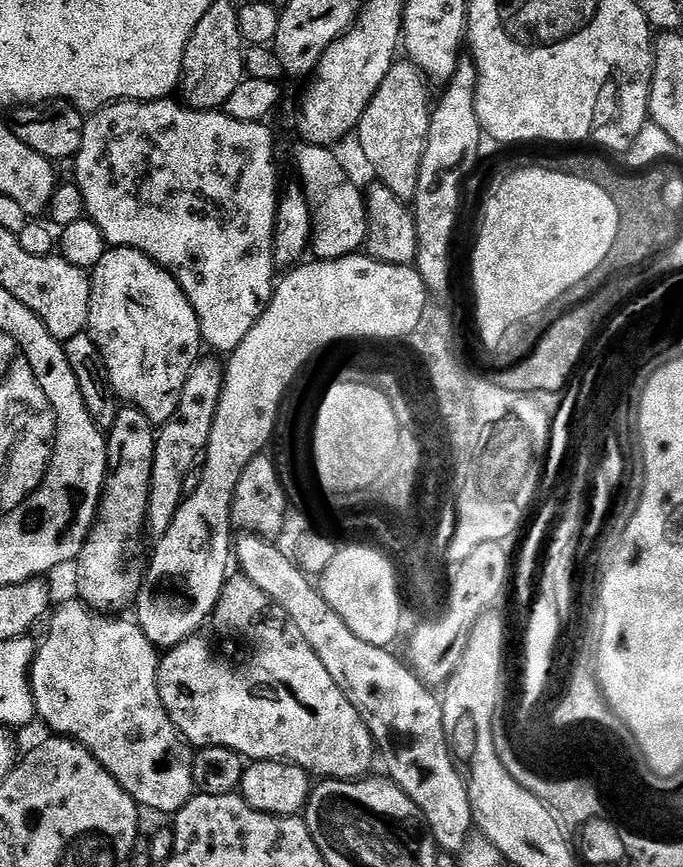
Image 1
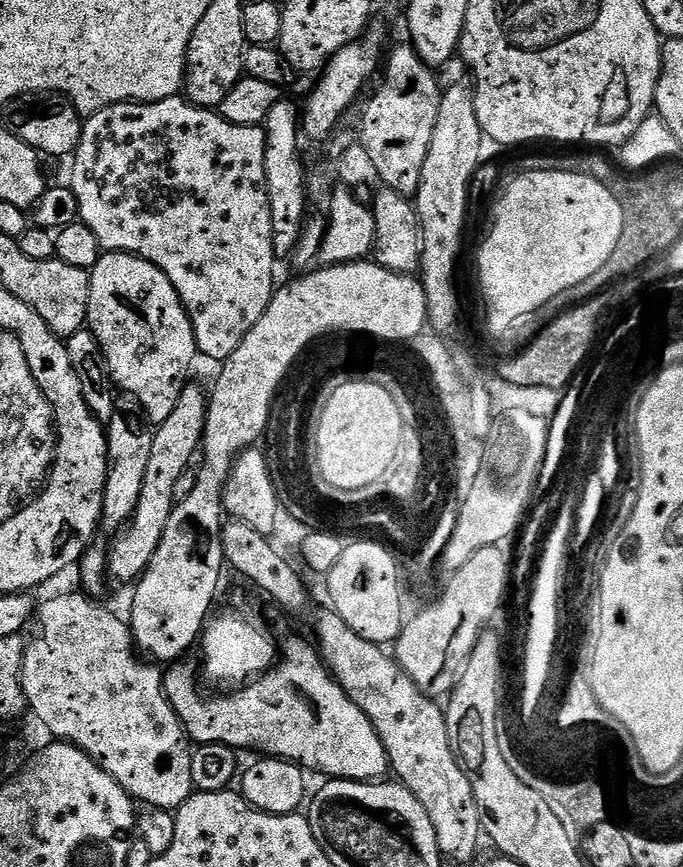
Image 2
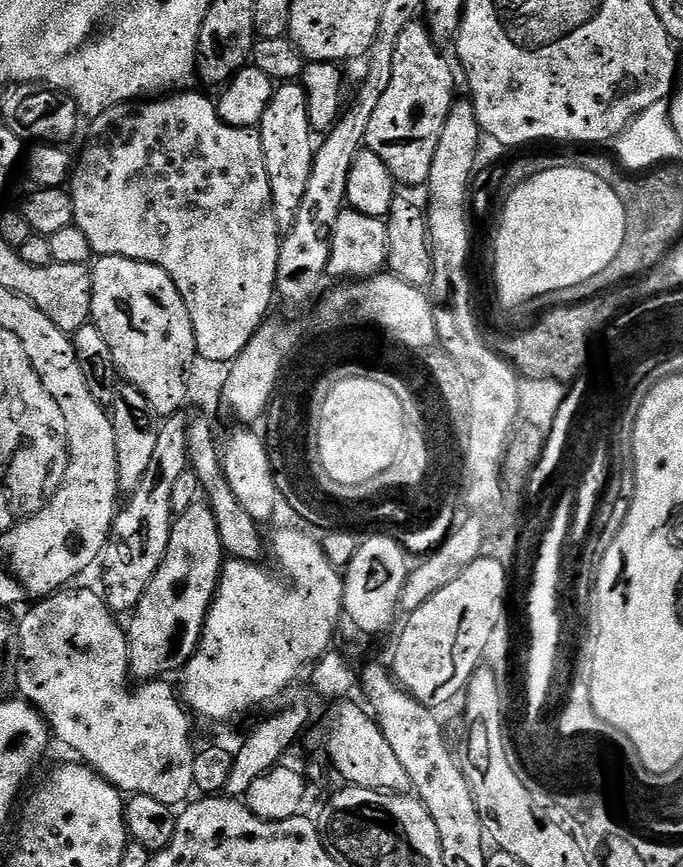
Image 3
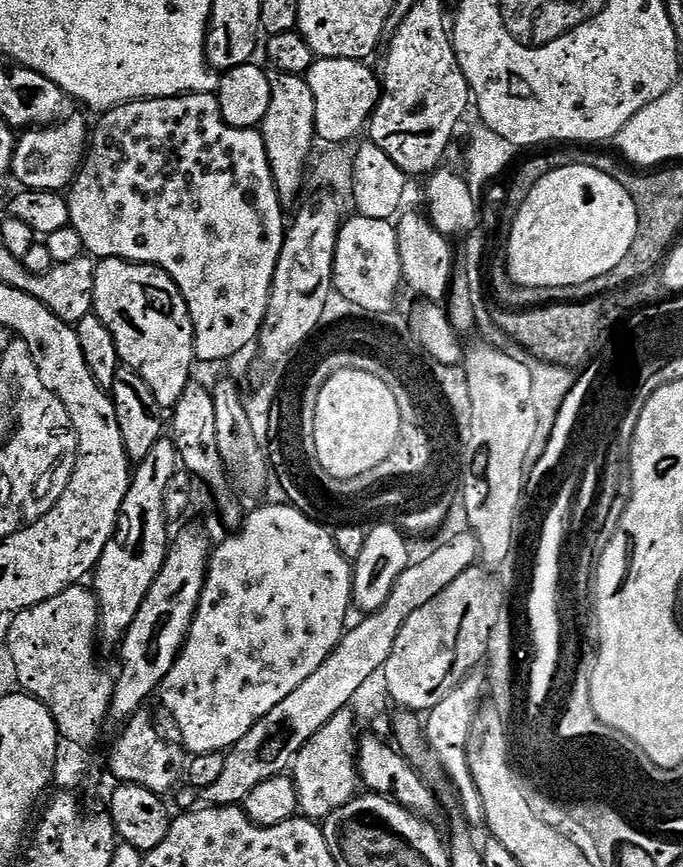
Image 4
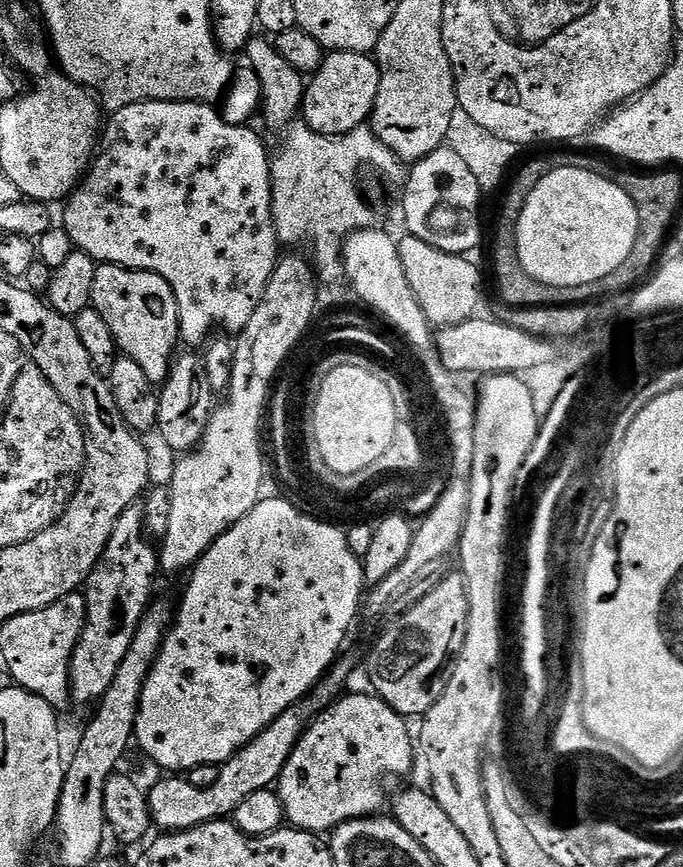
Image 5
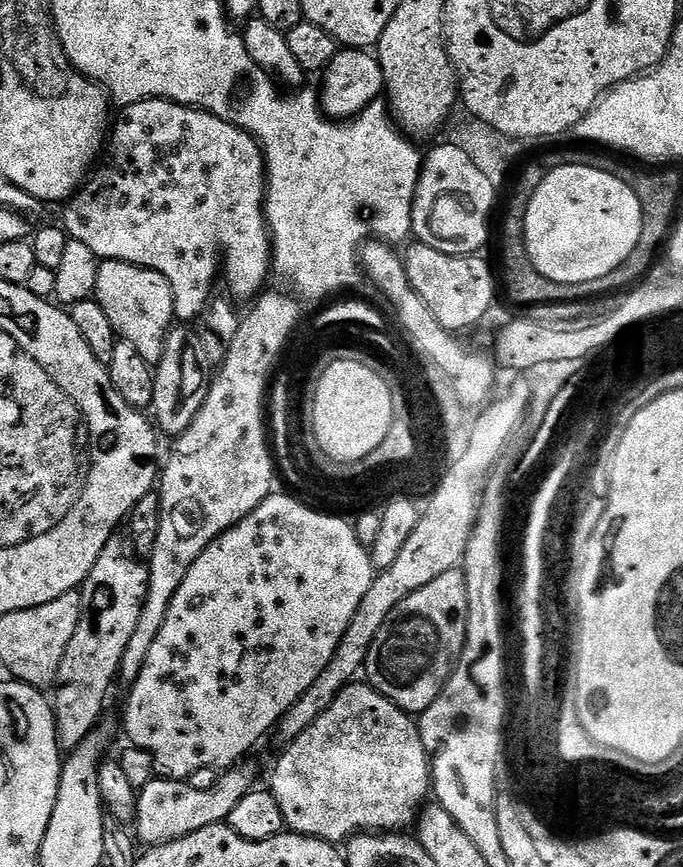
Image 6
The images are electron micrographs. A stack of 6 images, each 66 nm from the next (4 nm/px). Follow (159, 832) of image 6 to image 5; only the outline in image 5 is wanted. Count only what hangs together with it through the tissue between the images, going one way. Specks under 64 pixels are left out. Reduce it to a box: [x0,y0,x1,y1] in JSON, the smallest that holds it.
[147,707,306,833]

